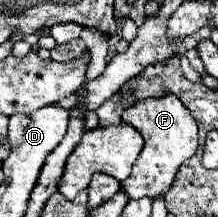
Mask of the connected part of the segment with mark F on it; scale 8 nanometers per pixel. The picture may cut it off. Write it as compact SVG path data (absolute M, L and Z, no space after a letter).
M173 93L159 99L149 97L137 101L133 107L123 111L123 121L139 129L139 133L145 139L145 147L133 165L133 173L121 185L131 199L139 197L155 199L157 195L163 195L171 187L181 163L197 151L197 123L187 111L187 107L181 103L181 99Z

